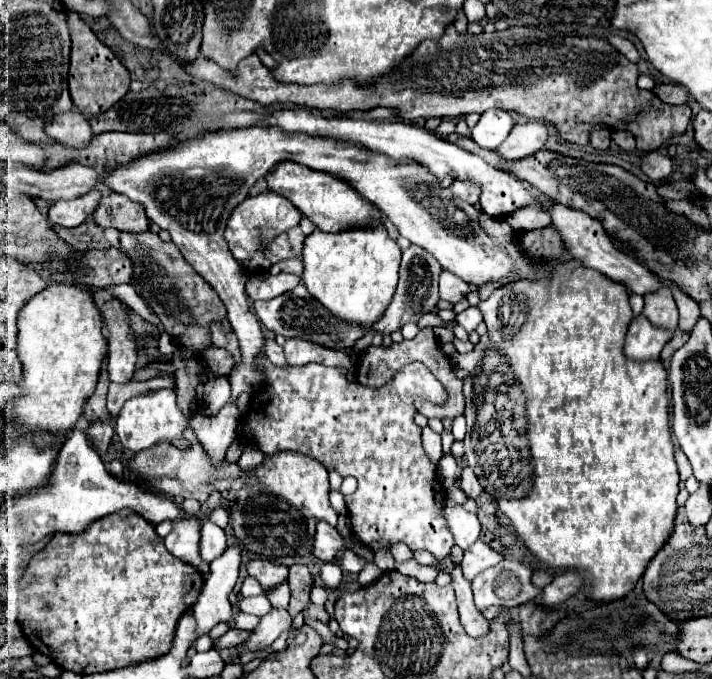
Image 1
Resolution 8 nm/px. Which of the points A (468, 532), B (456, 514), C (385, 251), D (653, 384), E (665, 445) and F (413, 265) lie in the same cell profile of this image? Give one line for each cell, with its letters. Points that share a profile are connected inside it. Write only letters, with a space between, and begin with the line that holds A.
A B
C
D E
F

